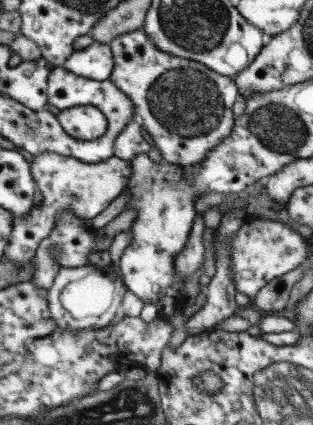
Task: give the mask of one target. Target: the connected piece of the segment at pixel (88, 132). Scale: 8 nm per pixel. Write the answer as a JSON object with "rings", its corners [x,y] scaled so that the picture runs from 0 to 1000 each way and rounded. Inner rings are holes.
{"rings":[[[243,247],[217,256],[192,256],[179,280],[224,322],[256,327],[256,332],[313,327],[339,313],[339,299],[345,299],[332,266],[288,247]]]}

